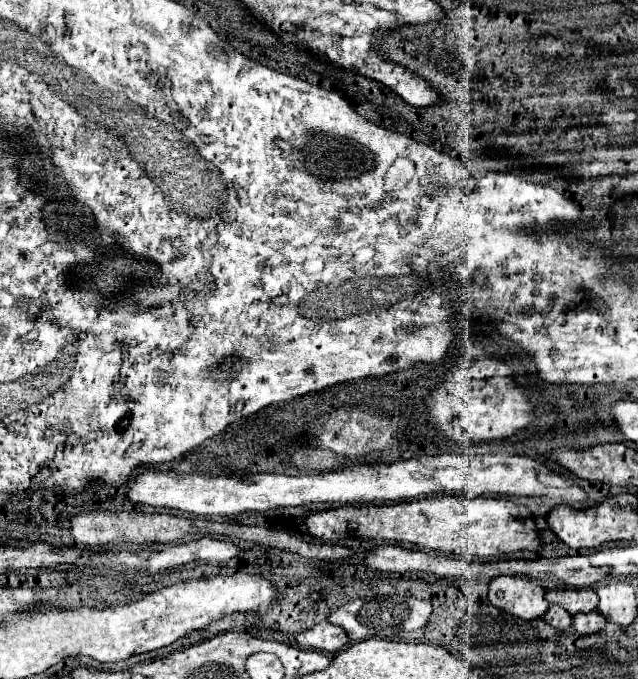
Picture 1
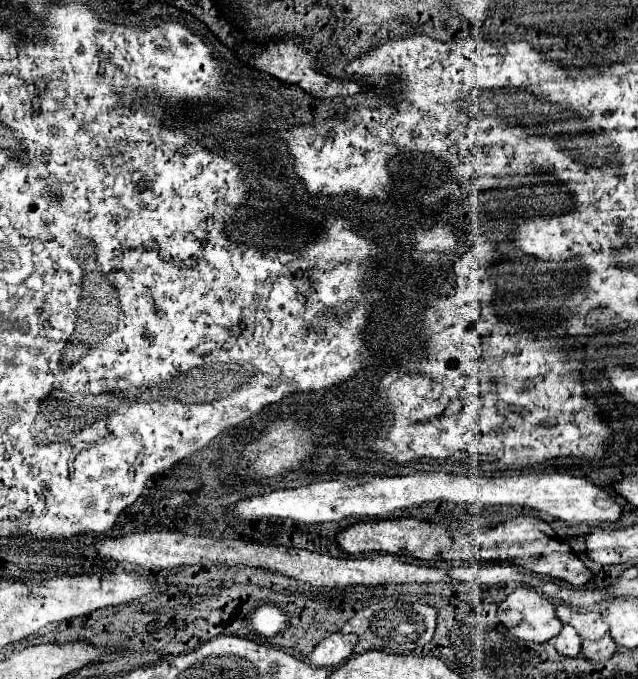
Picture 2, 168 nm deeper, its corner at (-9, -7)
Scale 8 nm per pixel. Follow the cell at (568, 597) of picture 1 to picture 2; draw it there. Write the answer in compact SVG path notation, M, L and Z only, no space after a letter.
M557 605L557 617L577 629L583 639L599 639L607 633L601 611L573 611L569 605Z

